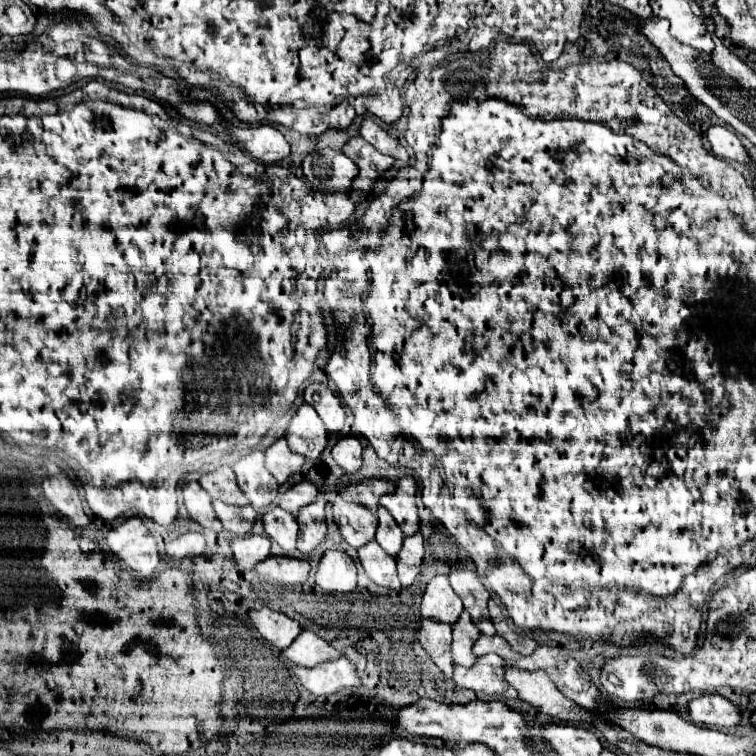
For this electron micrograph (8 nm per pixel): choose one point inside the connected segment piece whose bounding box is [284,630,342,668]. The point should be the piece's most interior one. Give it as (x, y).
(309, 650)

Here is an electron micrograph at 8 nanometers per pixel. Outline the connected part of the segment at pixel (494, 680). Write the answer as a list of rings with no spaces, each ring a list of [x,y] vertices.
[[[486,654],[480,656],[472,668],[454,666],[452,680],[460,688],[482,692],[486,696],[518,698],[516,690],[504,680],[504,666],[506,660],[502,660],[498,654]]]

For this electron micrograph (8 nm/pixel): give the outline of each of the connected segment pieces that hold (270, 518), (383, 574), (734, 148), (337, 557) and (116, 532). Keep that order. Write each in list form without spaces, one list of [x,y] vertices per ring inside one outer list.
[[[274,508],[262,518],[264,532],[276,540],[286,554],[292,554],[296,550],[296,534],[298,534],[298,524],[294,514],[288,514],[282,508]]]
[[[370,540],[362,548],[358,548],[358,560],[370,580],[374,580],[378,586],[400,590],[400,580],[396,576],[396,562],[390,554],[386,554],[376,540]]]
[[[710,124],[708,126],[708,142],[712,144],[714,154],[736,160],[740,164],[750,164],[746,148],[742,146],[738,136],[730,128],[726,128],[722,124]]]
[[[326,550],[318,562],[316,584],[324,592],[352,592],[356,588],[354,560],[342,550]]]
[[[132,516],[126,518],[116,528],[106,532],[108,548],[114,556],[118,556],[128,568],[138,572],[142,578],[150,578],[158,566],[158,548],[154,536],[142,522],[142,518]]]

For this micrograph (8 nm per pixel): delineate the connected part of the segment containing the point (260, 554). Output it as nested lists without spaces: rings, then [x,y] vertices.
[[[248,532],[244,536],[236,536],[232,538],[230,546],[232,546],[234,560],[240,570],[254,568],[256,562],[264,560],[270,554],[270,540],[264,534]]]

